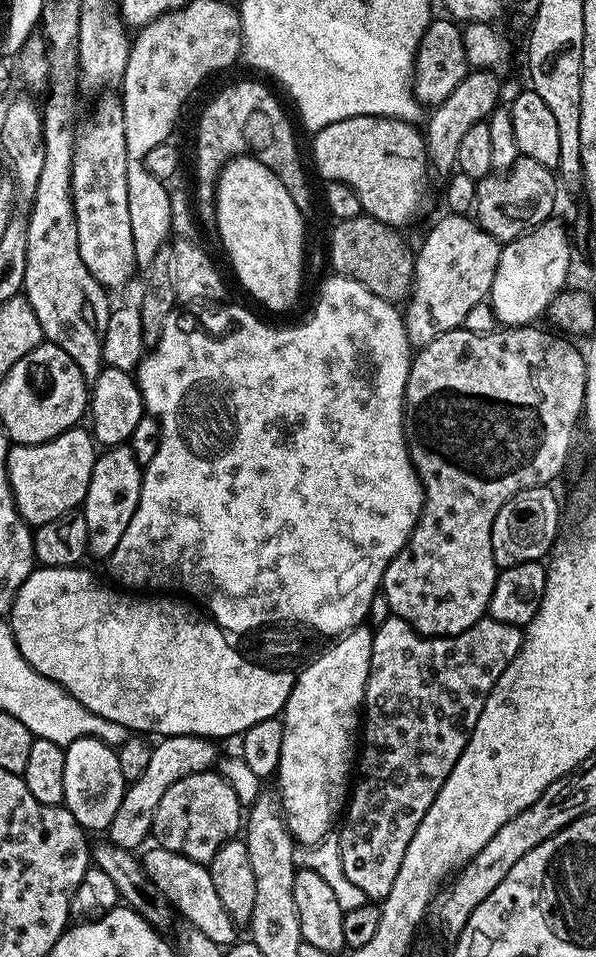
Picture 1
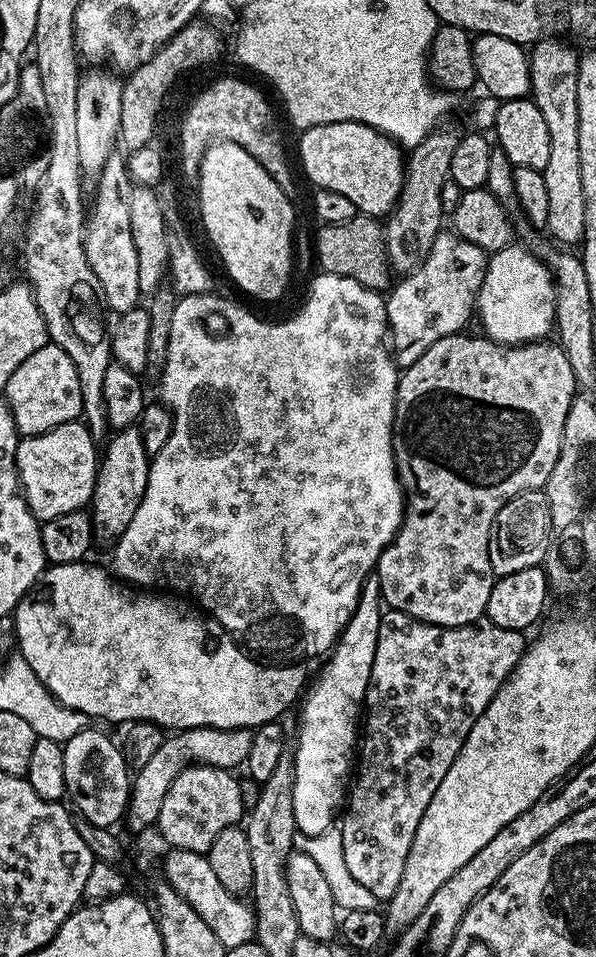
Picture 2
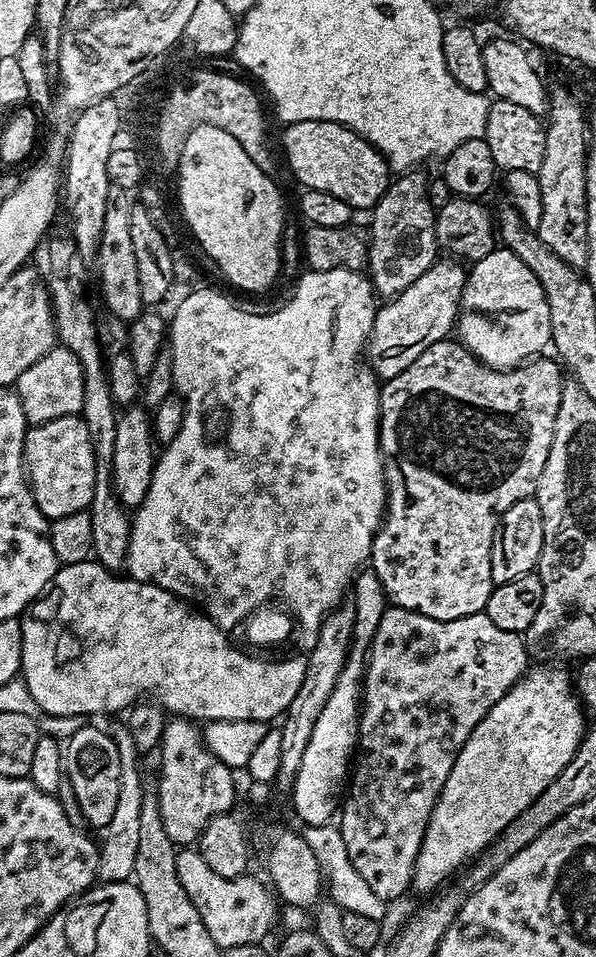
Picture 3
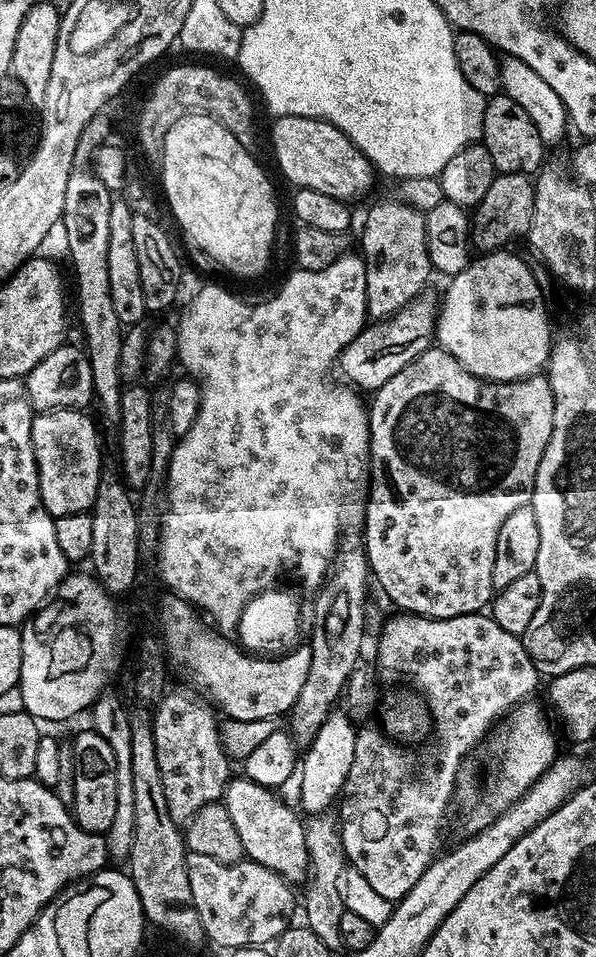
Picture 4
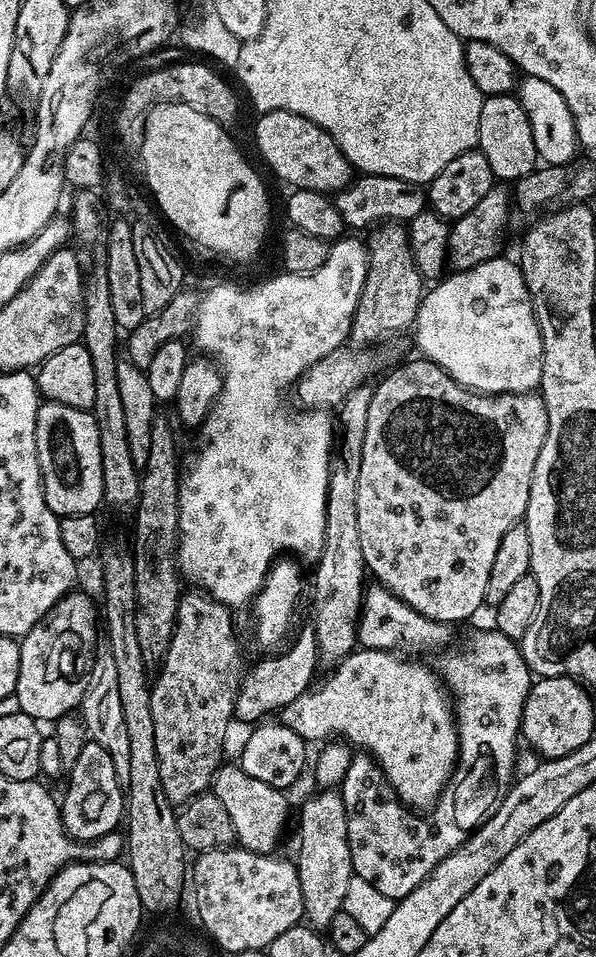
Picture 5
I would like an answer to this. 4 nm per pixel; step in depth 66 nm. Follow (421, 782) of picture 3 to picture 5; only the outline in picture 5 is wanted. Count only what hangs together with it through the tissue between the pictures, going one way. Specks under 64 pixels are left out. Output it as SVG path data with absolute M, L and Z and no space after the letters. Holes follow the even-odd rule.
M489 630L489 632L476 632L468 641L465 642L461 648L453 647L451 650L445 651L437 664L434 664L435 671L438 673L445 689L450 693L451 703L454 705L454 715L456 718L456 737L460 743L460 755L456 758L456 768L452 772L451 778L448 780L448 784L444 788L444 793L440 795L439 800L436 801L434 807L431 809L430 814L423 820L423 815L417 814L408 805L403 804L400 797L396 792L388 785L388 779L384 777L384 771L381 770L379 764L367 754L353 755L350 762L350 770L346 770L346 778L338 786L338 791L342 799L344 799L344 805L346 806L346 818L348 819L348 841L350 842L350 858L352 859L352 871L355 875L366 878L366 882L370 882L370 886L376 887L381 894L386 894L386 898L391 900L401 900L406 898L406 894L410 894L410 890L415 888L425 880L428 875L434 870L436 866L444 858L450 854L454 854L454 850L458 850L460 846L466 843L466 841L472 836L472 833L476 831L480 825L487 822L491 816L498 810L498 806L502 806L502 802L506 798L508 789L513 783L514 775L512 771L516 768L516 740L518 744L518 737L520 736L520 719L522 718L522 710L524 709L524 703L528 697L528 691L534 683L534 673L529 670L528 664L524 661L524 655L520 652L520 645L517 641L506 638L506 634L495 630Z

